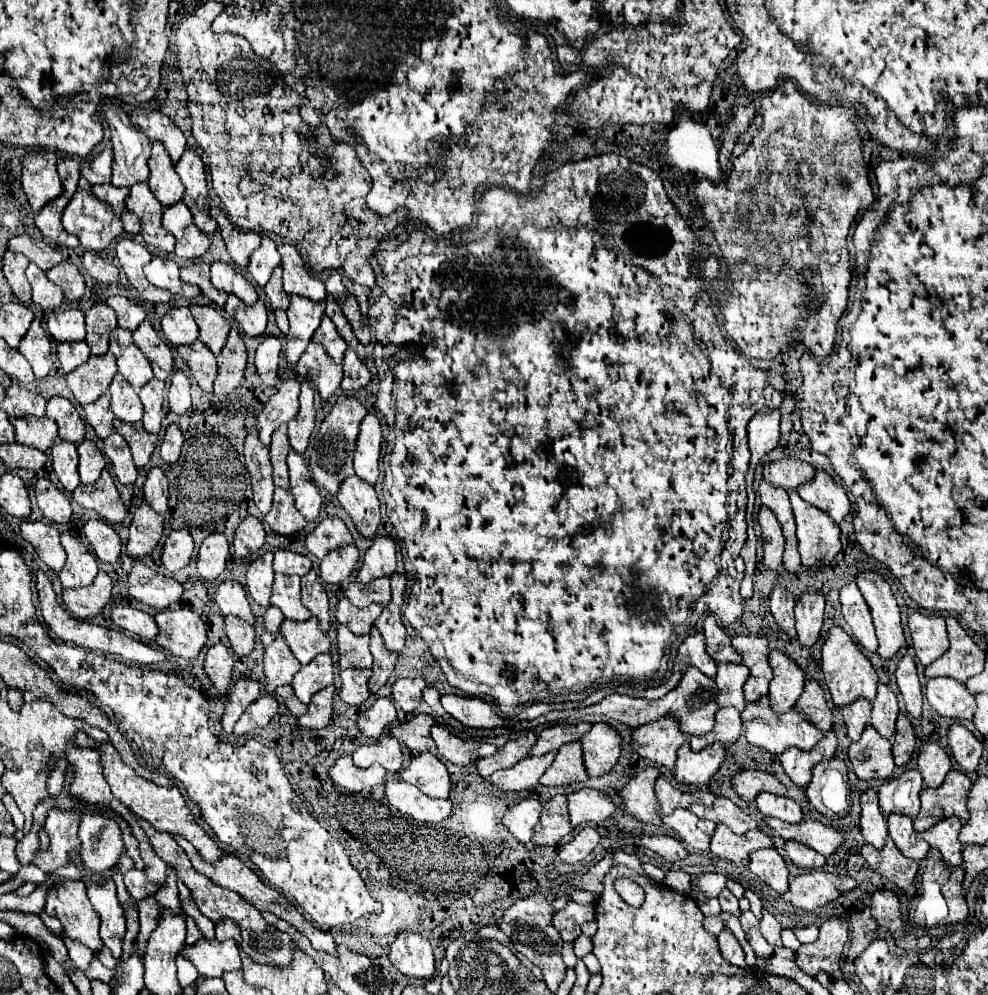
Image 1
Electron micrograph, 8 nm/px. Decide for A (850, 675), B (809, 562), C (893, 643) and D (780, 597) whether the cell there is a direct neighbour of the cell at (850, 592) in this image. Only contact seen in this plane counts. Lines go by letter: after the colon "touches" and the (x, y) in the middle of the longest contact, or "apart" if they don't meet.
A: touches (859, 645)
B: apart
C: touches (869, 612)
D: apart

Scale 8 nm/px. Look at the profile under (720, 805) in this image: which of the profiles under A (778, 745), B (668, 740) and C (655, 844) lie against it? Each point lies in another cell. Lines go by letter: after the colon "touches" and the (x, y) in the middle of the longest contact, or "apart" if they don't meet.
A: apart
B: apart
C: apart

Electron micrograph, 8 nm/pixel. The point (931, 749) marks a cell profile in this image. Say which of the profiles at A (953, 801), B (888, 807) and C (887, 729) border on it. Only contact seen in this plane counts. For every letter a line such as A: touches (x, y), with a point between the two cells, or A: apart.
A: touches (941, 783)
B: touches (921, 777)
C: apart

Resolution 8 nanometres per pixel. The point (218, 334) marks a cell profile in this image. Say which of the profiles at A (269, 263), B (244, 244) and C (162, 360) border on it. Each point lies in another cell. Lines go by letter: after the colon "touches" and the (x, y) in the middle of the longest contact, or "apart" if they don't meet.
A: apart
B: apart
C: apart

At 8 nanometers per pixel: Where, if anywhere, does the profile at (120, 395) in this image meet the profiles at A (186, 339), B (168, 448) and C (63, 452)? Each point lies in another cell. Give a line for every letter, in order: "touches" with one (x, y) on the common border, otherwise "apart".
A: apart
B: apart
C: apart

